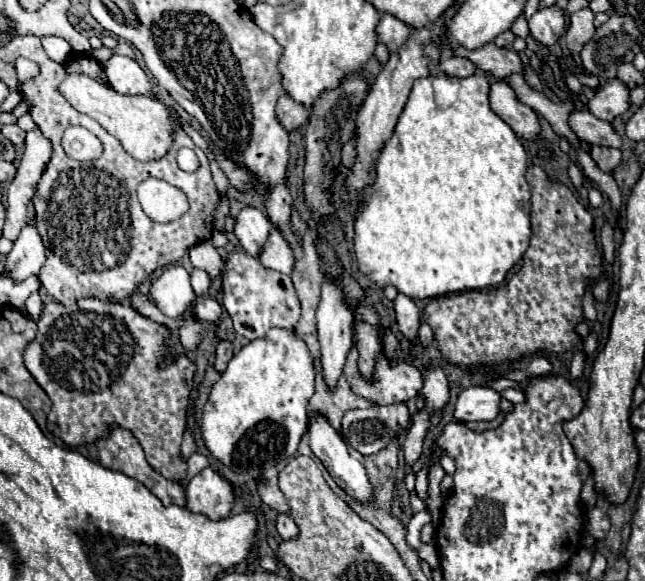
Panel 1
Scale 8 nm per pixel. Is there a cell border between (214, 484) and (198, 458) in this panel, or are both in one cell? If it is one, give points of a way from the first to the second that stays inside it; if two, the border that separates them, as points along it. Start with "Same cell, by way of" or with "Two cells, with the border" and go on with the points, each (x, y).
Two cells, with the border (185, 489), (188, 486), (189, 482), (195, 476), (197, 476), (197, 474), (199, 474), (201, 470), (204, 470), (205, 468), (209, 467)

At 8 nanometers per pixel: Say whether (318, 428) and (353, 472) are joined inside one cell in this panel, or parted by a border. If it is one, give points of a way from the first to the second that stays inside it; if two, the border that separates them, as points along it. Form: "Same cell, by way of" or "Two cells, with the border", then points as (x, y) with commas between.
Same cell, by way of (332, 455)

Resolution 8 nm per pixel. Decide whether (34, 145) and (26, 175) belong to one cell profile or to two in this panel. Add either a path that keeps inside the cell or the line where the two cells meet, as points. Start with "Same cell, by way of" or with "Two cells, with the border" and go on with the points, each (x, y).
Same cell, by way of (28, 160)

